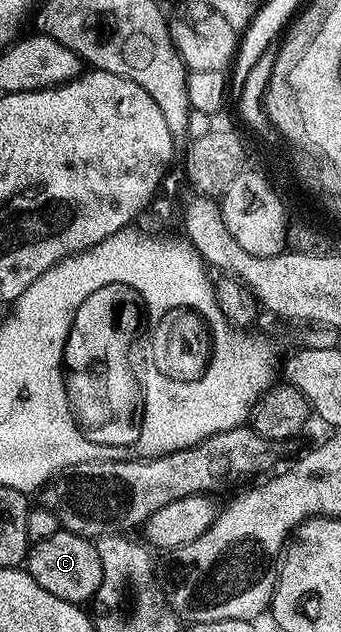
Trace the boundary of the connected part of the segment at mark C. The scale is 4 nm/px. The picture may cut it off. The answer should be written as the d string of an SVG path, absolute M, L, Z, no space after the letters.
M58 528L51 539L32 542L27 554L27 572L33 576L35 583L39 583L39 587L43 587L43 591L51 591L55 599L84 606L97 596L103 579L103 563L99 563L99 551L90 538Z

